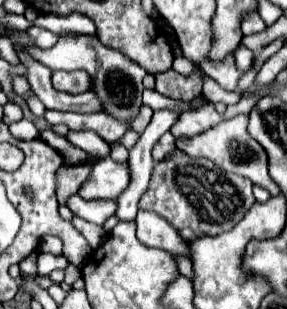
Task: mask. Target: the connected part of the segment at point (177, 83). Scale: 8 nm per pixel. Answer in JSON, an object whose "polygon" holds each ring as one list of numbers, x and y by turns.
{"polygon":[[167,70,155,76,155,90,171,98,193,100,201,94,201,86,203,86,203,80,197,74,183,76,183,74,177,74,175,70]]}

